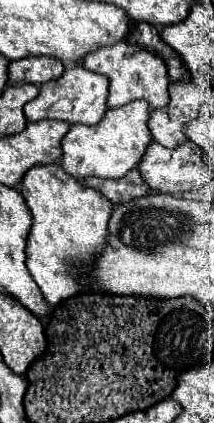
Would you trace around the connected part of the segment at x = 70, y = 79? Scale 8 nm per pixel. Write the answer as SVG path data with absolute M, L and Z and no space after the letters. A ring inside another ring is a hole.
M72 67L66 69L64 75L56 81L44 83L40 87L40 93L34 101L30 101L24 107L28 121L40 121L40 119L62 119L70 125L84 123L84 125L96 125L104 113L106 113L106 99L108 99L108 77L98 75L94 71L88 71L84 67Z

